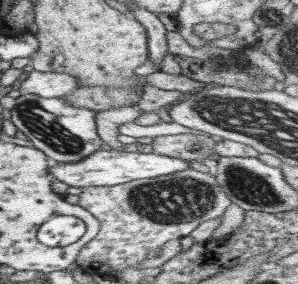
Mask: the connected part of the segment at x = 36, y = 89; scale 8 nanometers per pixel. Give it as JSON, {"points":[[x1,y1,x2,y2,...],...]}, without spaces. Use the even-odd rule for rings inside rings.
{"points":[[32,71,19,86,19,95,35,94,40,98,59,98,77,87,77,78,69,74]]}

